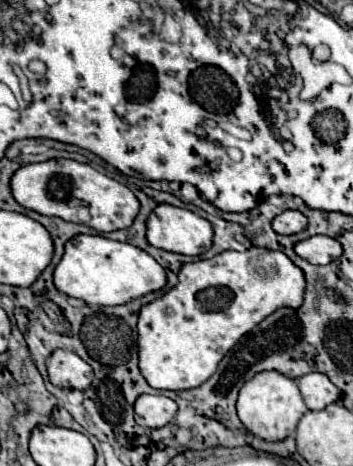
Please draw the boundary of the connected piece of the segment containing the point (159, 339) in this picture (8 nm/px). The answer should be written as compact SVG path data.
M252 246L244 252L224 250L210 260L182 264L178 284L164 296L142 306L138 316L138 366L152 388L158 390L186 390L206 382L224 354L262 318L270 316L282 306L298 308L304 298L304 274L290 262L284 252Z

